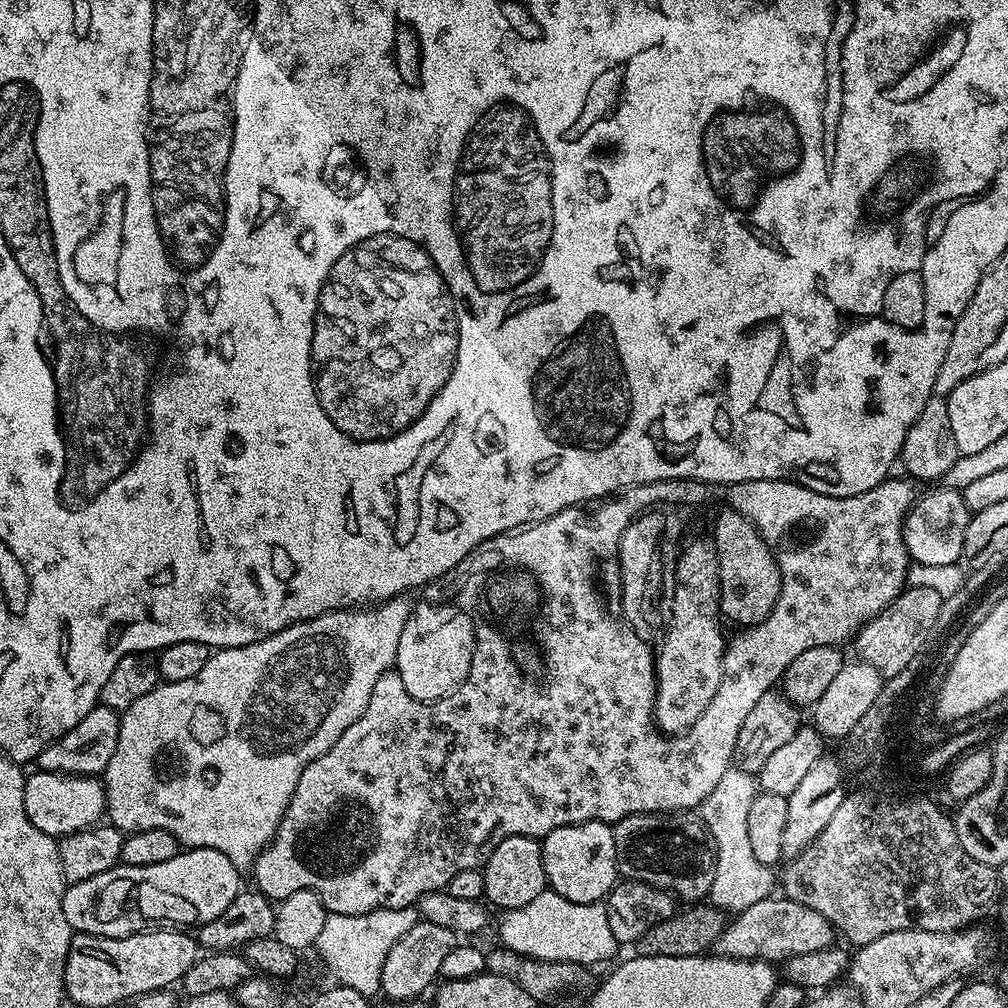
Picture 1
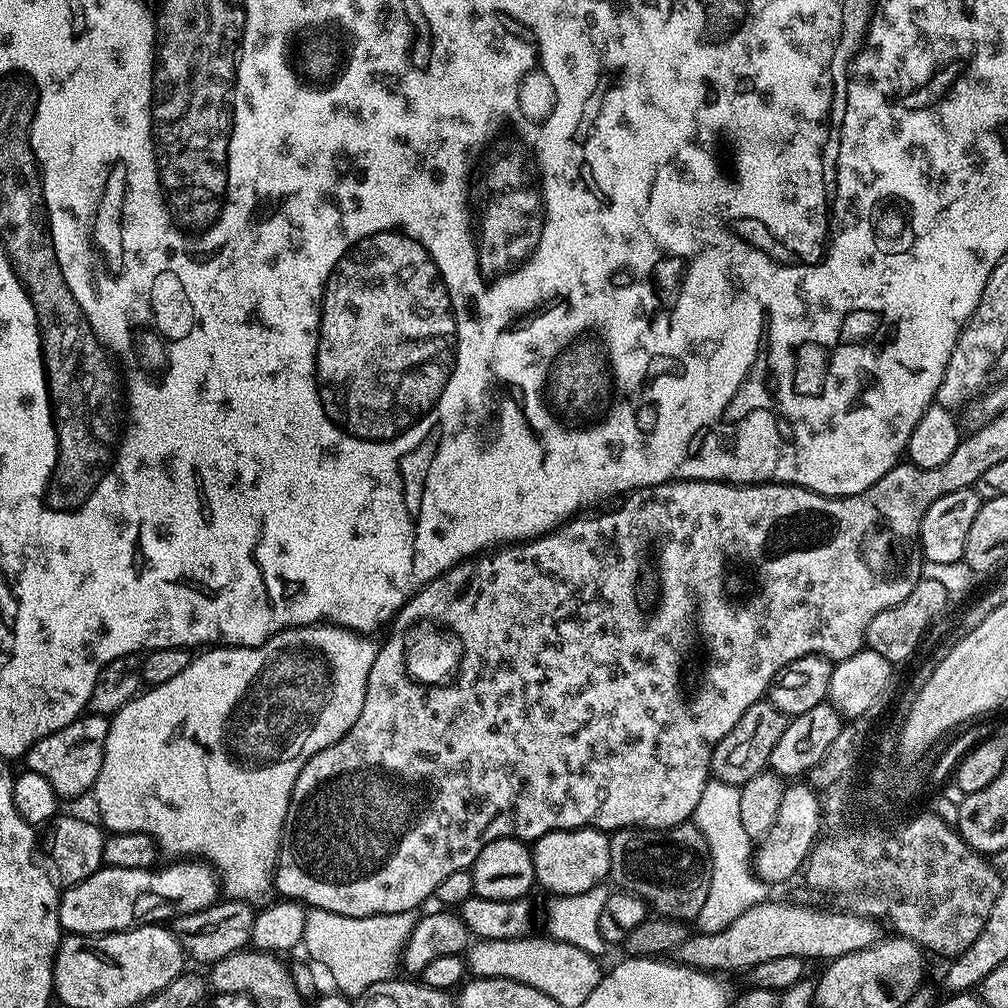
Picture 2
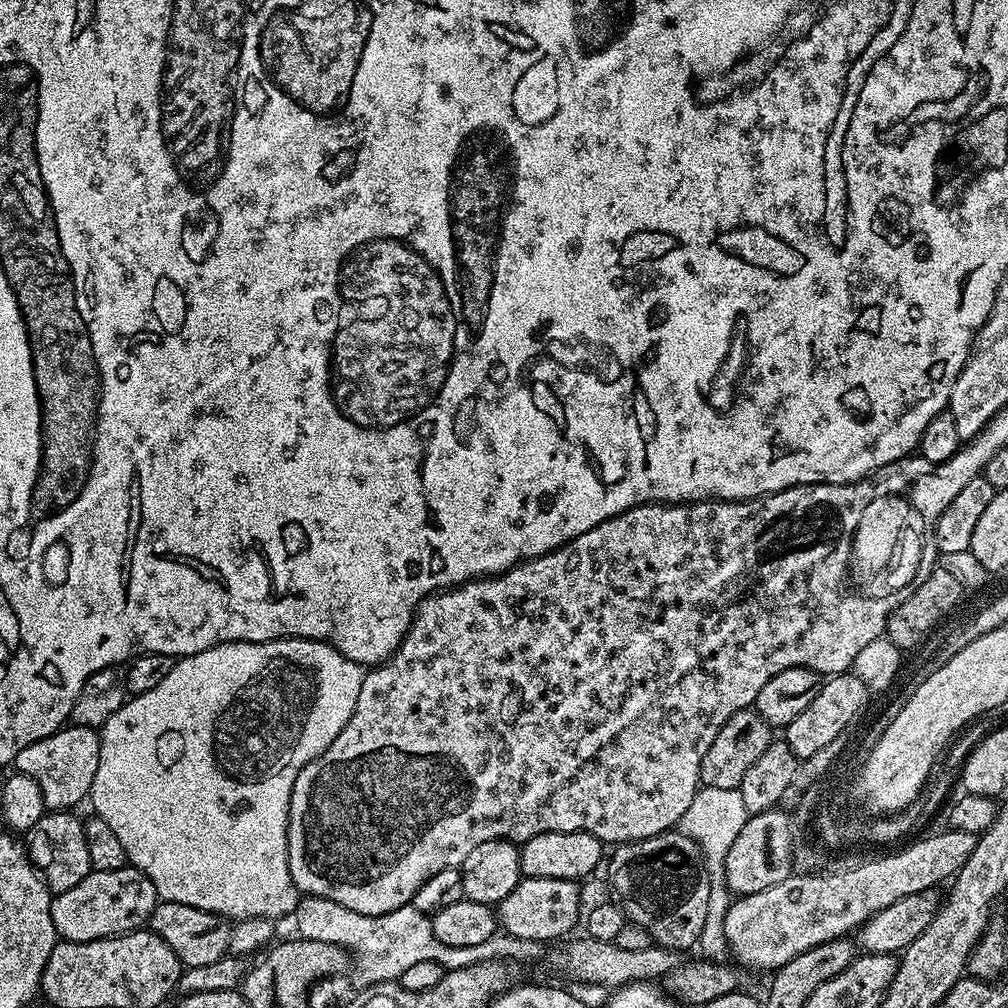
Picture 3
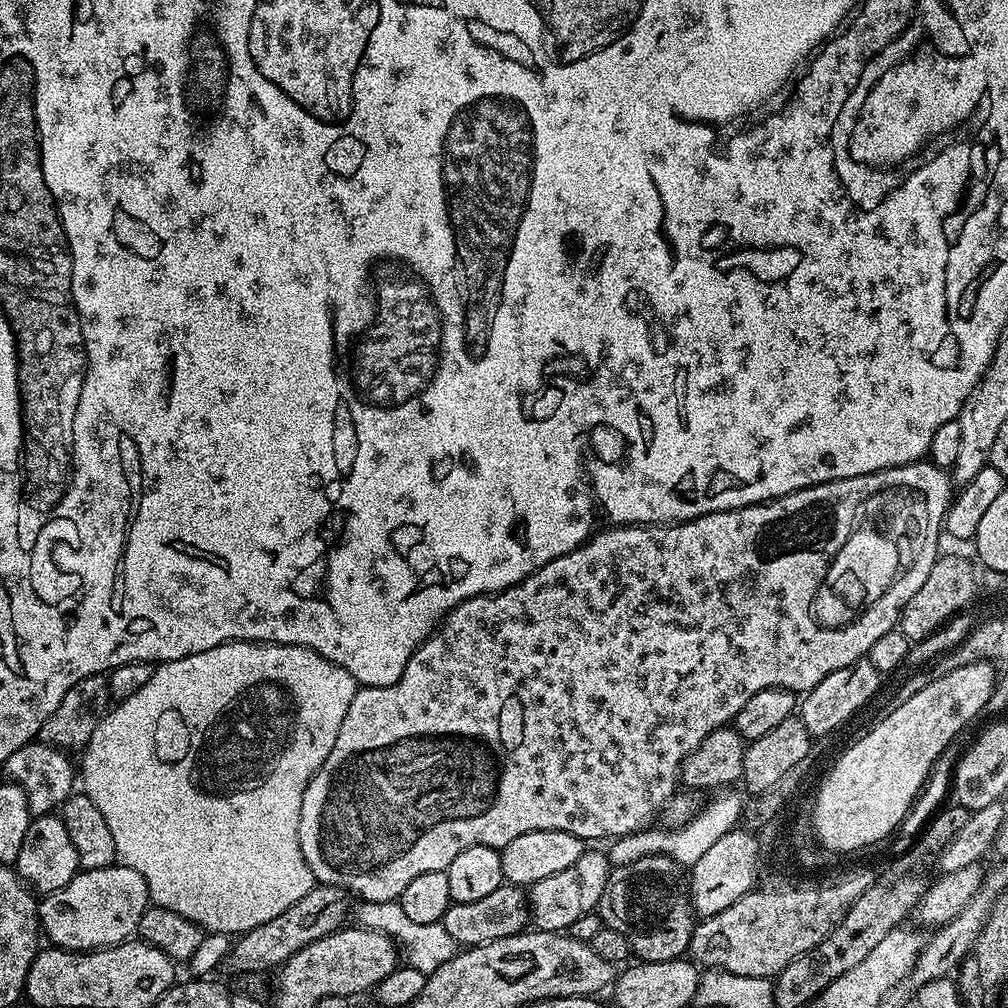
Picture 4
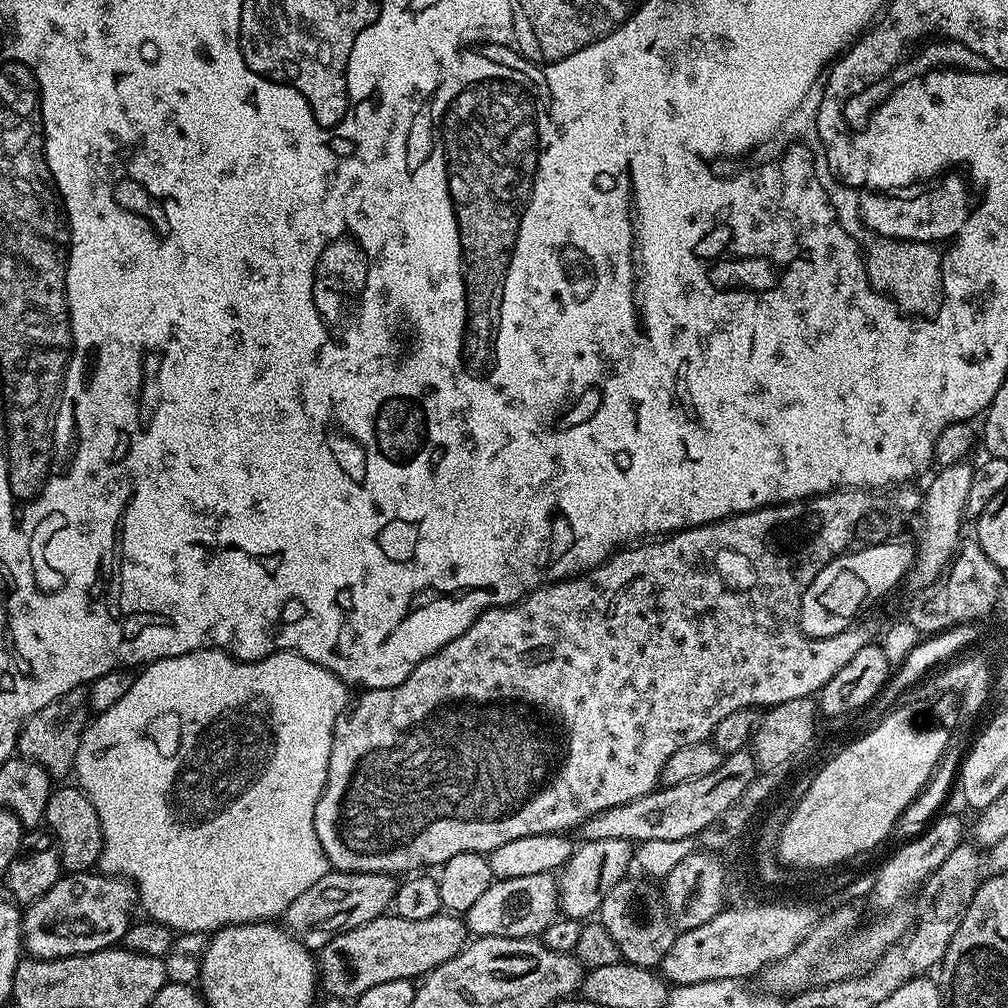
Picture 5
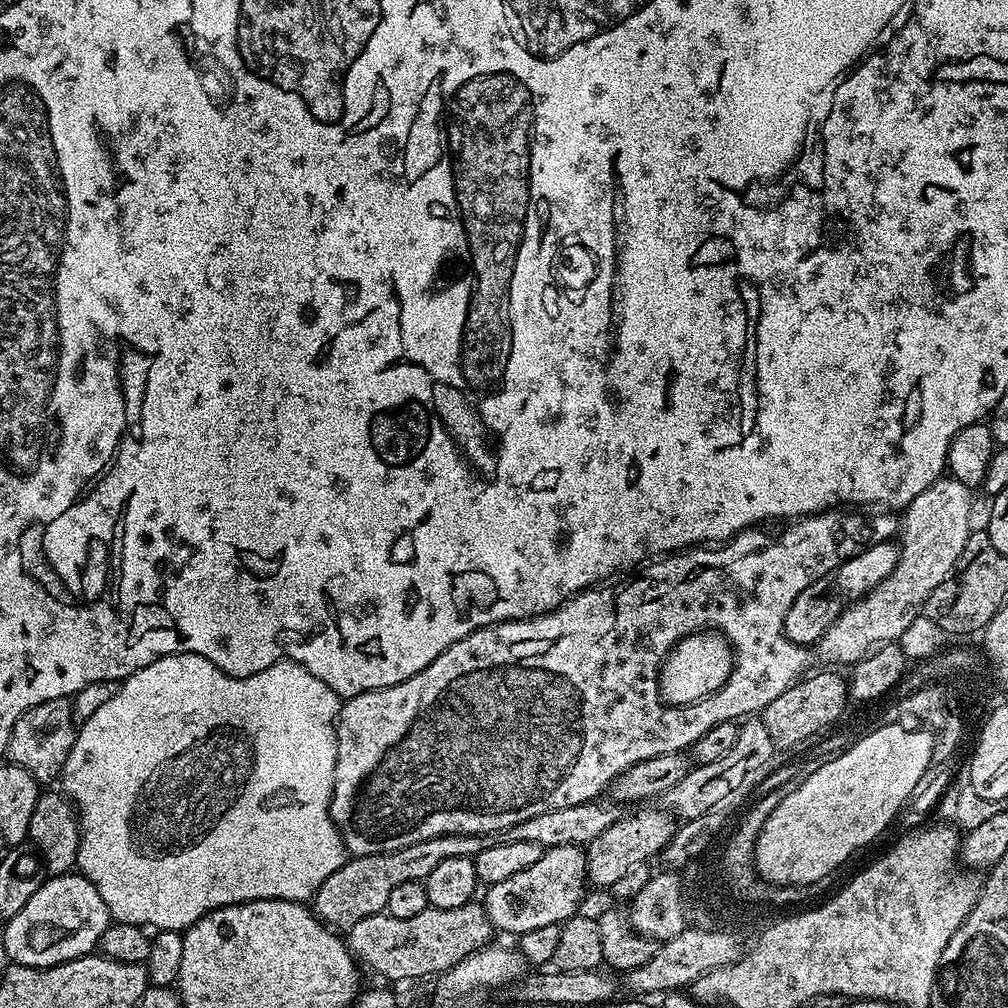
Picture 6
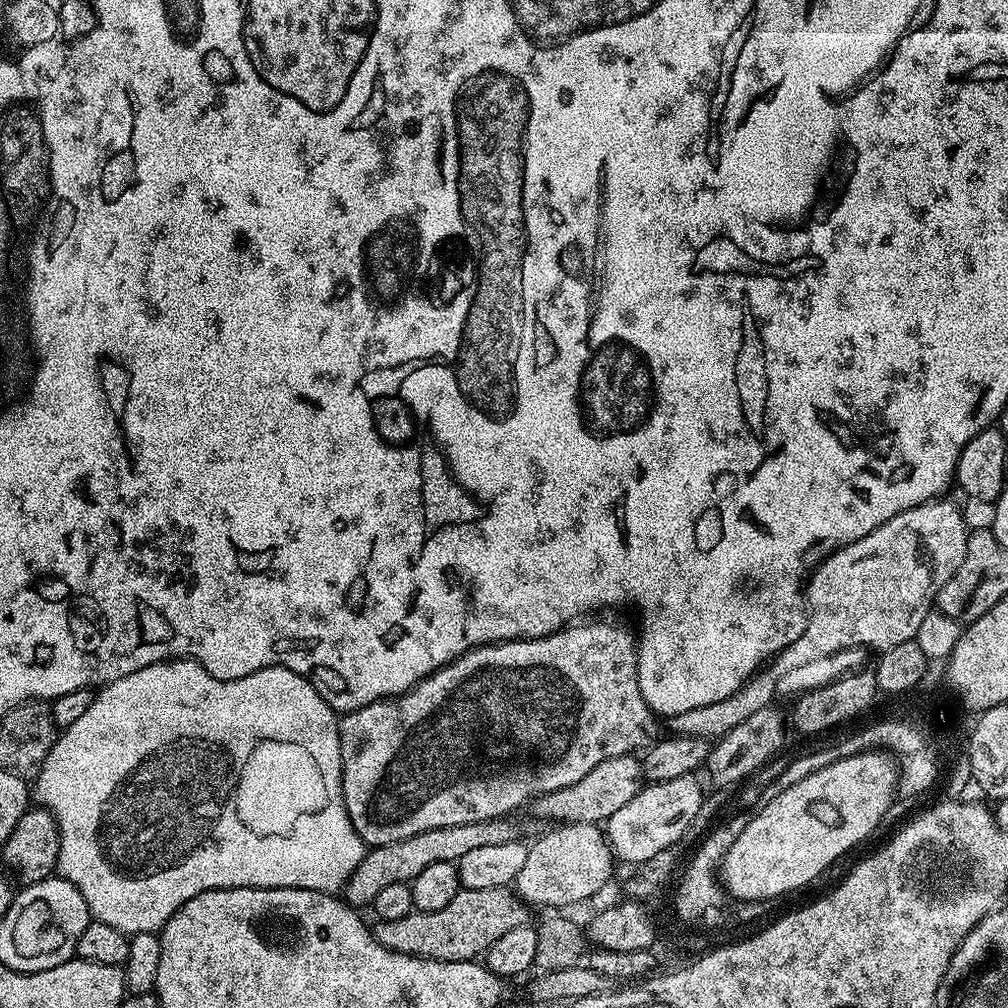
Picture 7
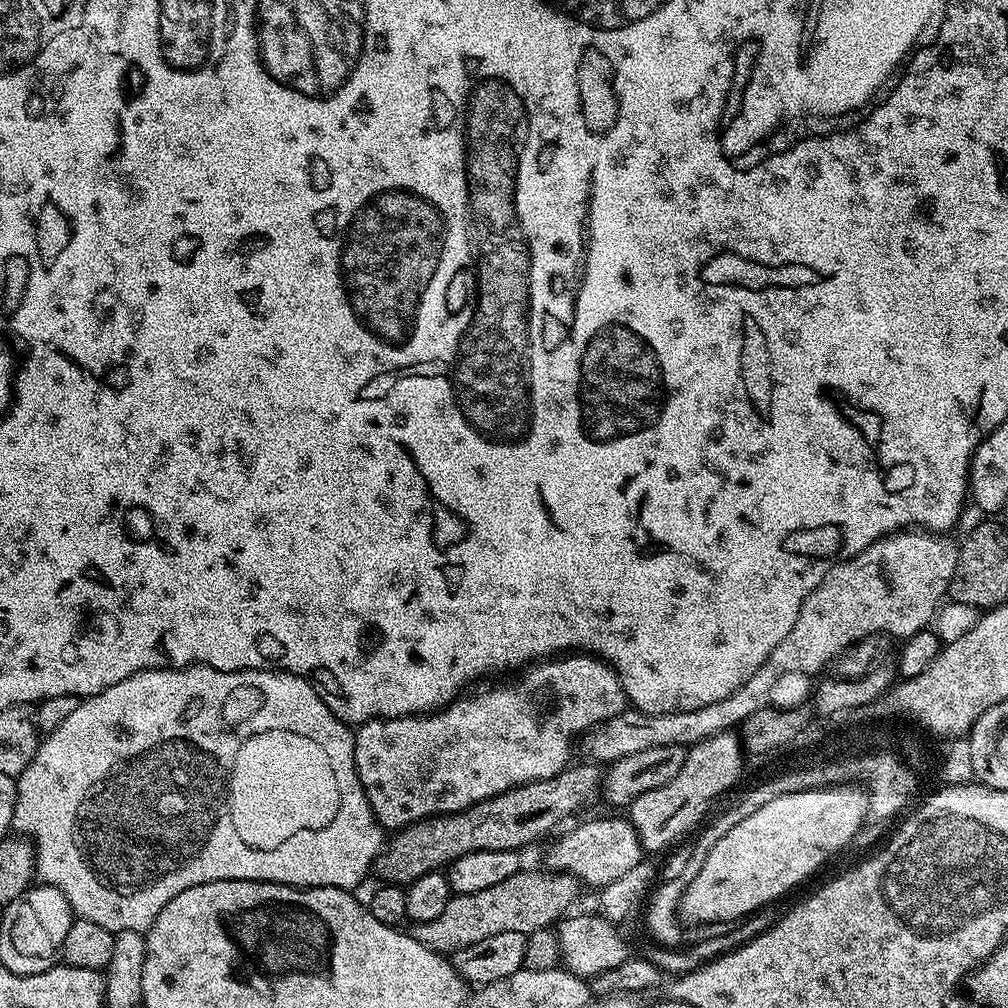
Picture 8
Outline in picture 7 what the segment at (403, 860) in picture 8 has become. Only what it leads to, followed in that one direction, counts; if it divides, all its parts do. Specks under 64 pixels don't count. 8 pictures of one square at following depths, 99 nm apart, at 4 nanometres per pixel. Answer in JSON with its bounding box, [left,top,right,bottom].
[534,755,642,825]

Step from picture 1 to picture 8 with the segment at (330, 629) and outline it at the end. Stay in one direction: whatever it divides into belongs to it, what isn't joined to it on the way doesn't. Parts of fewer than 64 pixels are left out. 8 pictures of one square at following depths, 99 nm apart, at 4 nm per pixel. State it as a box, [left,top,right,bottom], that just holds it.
[12,664,386,934]

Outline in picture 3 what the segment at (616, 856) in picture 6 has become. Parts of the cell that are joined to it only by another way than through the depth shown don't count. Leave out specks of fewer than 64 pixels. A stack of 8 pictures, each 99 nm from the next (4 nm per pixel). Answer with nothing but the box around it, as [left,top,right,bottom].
[498,876,582,940]

